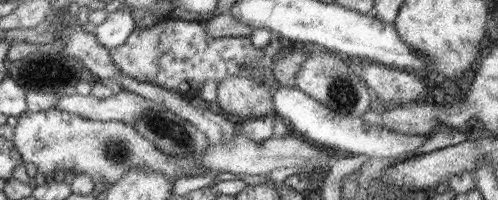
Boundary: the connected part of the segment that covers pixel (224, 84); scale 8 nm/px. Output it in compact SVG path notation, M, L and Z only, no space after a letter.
M229 76L217 84L220 114L233 116L236 123L274 114L272 92L253 78Z

